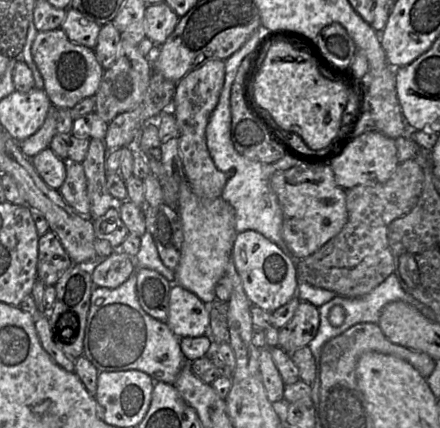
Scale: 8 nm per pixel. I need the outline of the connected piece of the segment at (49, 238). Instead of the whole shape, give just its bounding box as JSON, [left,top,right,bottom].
[37,230,72,286]

